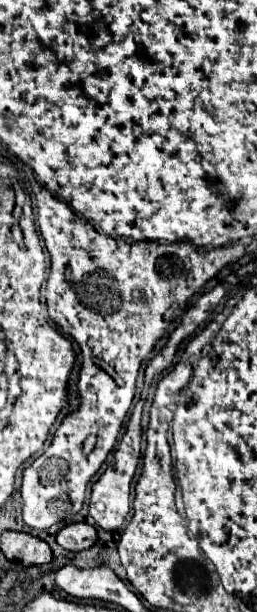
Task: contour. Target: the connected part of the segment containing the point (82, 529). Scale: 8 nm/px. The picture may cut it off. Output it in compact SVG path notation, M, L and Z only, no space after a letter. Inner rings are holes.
M68 523L66 527L62 527L56 535L58 545L62 545L68 551L82 551L88 549L96 543L98 535L96 529L88 523Z

